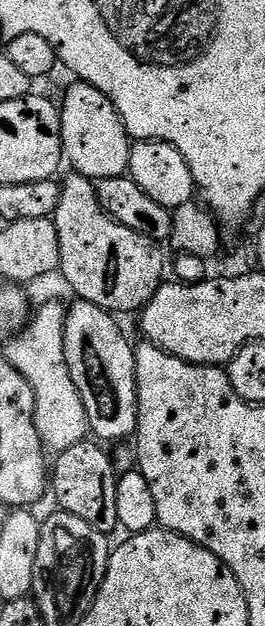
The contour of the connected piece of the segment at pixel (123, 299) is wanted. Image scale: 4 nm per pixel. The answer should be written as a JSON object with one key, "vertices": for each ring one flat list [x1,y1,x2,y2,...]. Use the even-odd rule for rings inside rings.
{"vertices":[[69,174,66,180,60,181,60,185,59,202,51,219,59,234,59,272,60,275,65,275,66,282,73,287,72,295,114,314,140,313,141,309,146,308,151,302,151,298,166,279,167,260,165,264,165,256,161,253,162,245,135,230,127,230,127,226,123,226,118,220,112,220,99,202,96,183,88,180,86,176]]}

